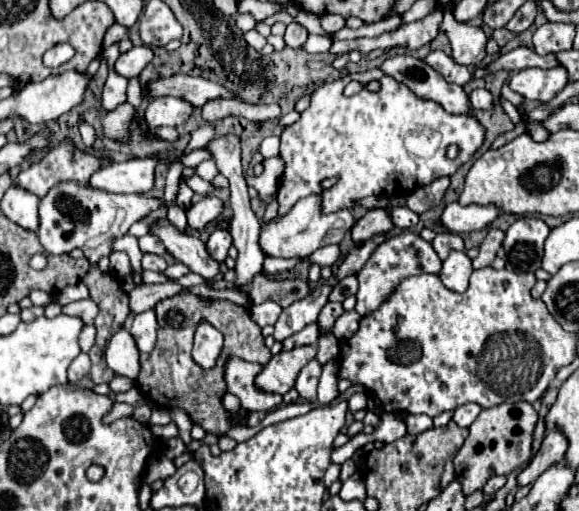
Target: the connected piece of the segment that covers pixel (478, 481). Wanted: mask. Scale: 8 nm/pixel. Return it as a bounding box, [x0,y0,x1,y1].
[455,401,537,495]

